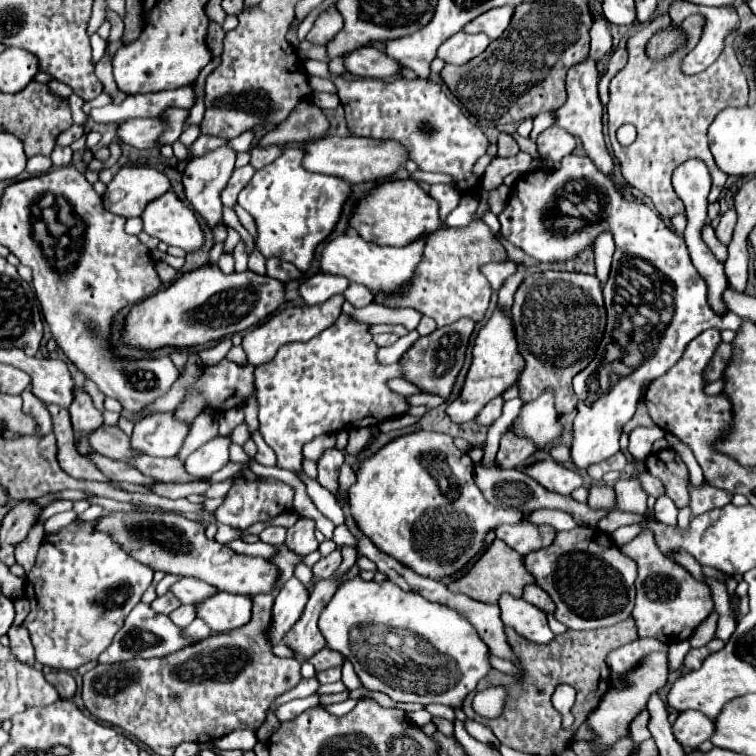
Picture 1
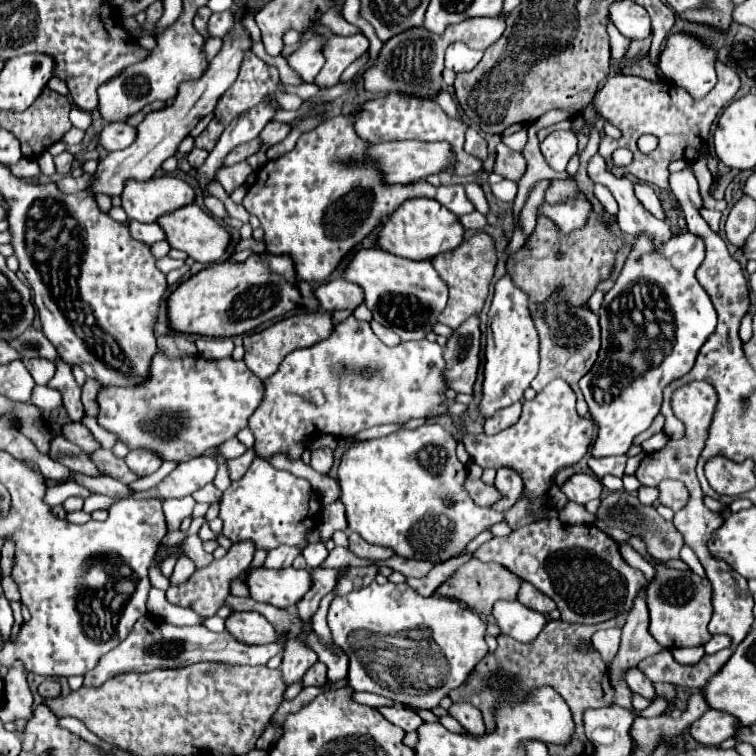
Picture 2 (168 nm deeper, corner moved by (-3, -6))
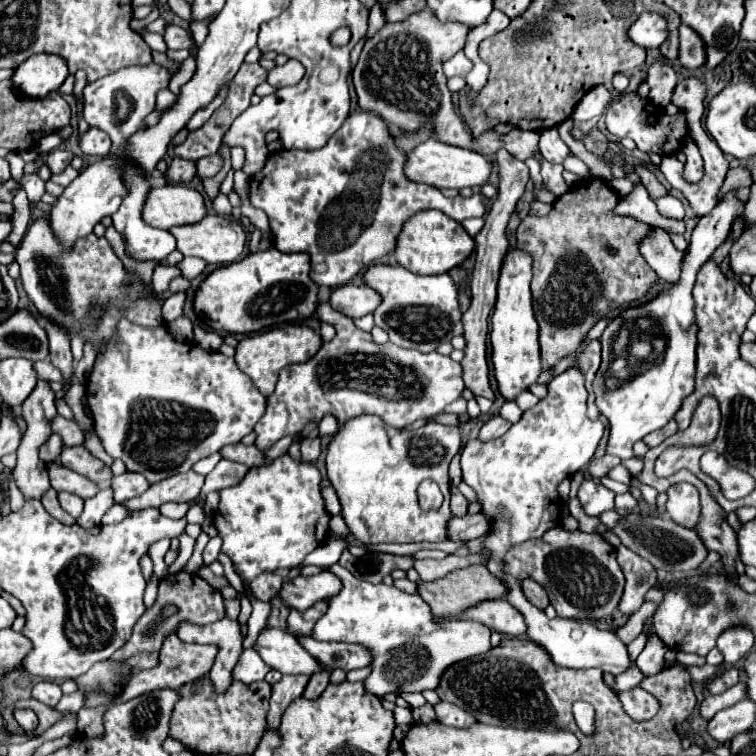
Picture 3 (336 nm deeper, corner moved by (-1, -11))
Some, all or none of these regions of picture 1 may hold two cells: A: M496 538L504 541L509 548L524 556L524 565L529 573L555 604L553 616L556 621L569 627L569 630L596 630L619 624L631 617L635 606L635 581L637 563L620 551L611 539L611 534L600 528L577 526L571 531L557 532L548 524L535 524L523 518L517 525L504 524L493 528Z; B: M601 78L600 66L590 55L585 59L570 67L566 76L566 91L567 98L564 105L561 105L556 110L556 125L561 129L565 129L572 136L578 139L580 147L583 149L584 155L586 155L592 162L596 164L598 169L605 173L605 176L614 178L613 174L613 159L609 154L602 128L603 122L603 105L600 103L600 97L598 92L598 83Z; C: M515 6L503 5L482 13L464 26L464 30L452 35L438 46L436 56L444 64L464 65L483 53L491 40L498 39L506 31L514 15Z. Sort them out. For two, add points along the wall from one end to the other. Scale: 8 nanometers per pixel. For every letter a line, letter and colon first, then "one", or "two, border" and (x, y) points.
A: two, border (557, 532), (555, 538), (548, 546), (532, 551), (524, 556)
B: one
C: two, border (462, 30), (470, 33), (481, 31), (491, 39)

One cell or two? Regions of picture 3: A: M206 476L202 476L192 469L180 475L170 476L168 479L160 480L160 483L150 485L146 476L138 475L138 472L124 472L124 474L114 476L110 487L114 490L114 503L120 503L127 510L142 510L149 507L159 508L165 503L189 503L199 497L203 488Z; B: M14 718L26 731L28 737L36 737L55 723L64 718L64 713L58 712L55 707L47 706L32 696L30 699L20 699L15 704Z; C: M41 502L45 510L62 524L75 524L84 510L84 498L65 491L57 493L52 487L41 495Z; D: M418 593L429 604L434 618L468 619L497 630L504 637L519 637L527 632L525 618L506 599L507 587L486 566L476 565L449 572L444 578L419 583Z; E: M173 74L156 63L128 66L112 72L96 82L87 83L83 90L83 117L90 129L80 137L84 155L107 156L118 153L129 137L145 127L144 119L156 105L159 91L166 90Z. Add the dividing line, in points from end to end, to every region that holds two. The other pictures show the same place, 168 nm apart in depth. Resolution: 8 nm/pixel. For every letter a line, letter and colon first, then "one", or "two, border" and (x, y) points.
A: two, border (150, 485), (139, 495), (125, 499), (120, 503)
B: two, border (17, 708), (29, 708), (37, 716), (36, 727), (26, 732)
C: two, border (58, 493), (59, 504), (76, 518)
D: two, border (505, 599), (481, 600), (466, 609), (458, 617)
E: two, border (91, 127), (99, 128), (108, 136), (111, 141), (110, 154)

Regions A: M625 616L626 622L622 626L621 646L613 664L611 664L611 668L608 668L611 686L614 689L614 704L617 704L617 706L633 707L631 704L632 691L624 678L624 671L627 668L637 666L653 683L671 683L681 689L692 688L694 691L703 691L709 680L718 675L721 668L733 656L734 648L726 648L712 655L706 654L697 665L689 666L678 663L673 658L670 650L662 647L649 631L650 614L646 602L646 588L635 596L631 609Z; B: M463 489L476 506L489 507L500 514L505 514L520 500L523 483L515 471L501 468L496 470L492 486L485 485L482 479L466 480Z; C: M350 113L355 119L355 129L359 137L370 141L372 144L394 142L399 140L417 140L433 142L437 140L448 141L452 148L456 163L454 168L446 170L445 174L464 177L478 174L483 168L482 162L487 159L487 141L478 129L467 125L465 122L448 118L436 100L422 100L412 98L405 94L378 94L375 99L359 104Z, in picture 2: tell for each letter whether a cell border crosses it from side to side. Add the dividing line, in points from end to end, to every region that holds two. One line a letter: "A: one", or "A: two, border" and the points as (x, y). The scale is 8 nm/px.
A: two, border (665, 650), (643, 658), (637, 665)
B: two, border (494, 485), (499, 493), (499, 497), (490, 505), (491, 507)
C: two, border (467, 125), (462, 148), (481, 162)

